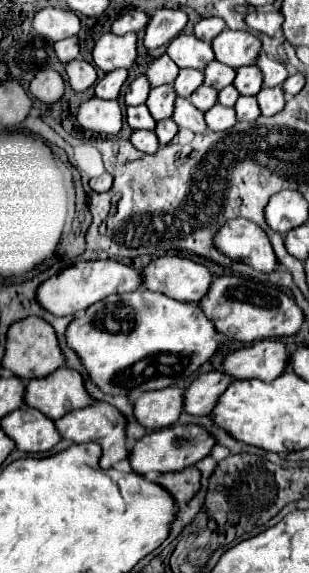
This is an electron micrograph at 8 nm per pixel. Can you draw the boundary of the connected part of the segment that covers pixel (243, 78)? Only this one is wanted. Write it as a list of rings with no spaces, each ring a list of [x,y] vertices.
[[[255,65],[239,67],[233,85],[241,95],[257,95],[259,89],[263,87],[263,75],[261,75],[259,67],[255,67]]]

